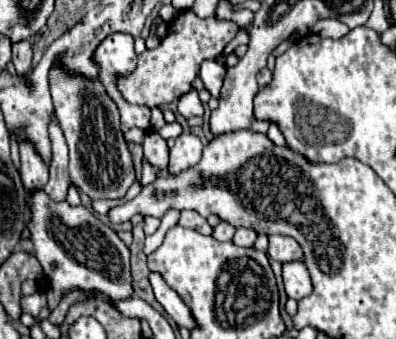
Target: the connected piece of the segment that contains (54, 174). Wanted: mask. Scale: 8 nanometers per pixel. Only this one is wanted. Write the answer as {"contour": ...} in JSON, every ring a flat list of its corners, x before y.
{"contour":[[53,116,49,122,49,138,51,138,51,148,53,148,53,158,49,164,49,180,43,190,53,198,53,200,65,200,67,188,69,188,69,174,67,174,67,142,63,136,63,130]]}

